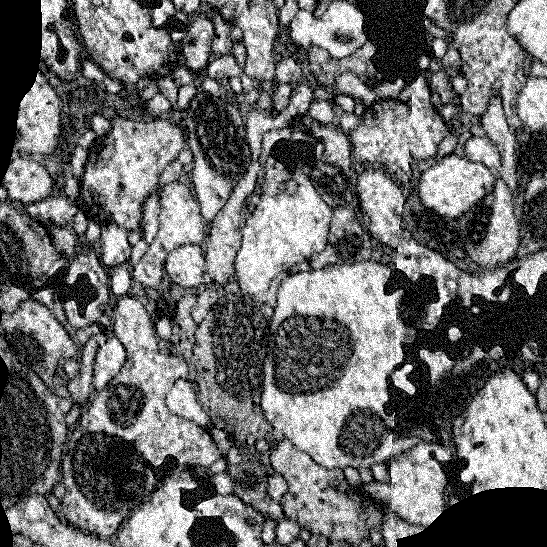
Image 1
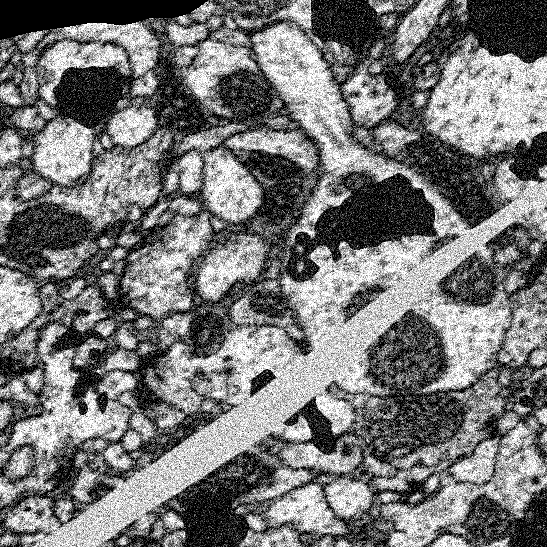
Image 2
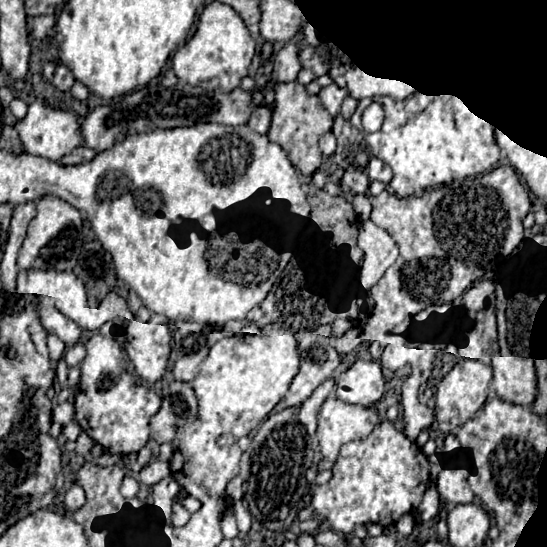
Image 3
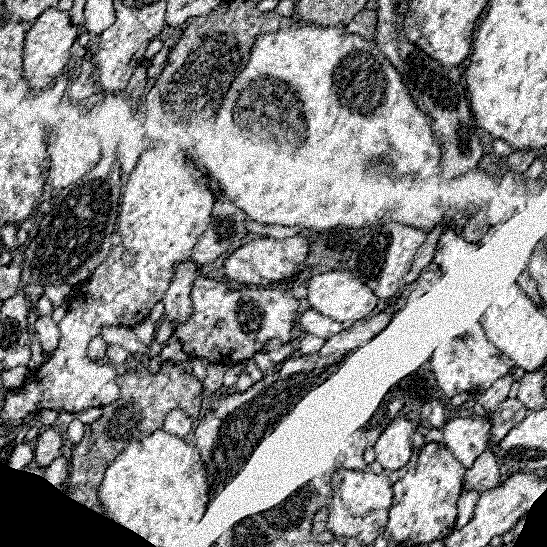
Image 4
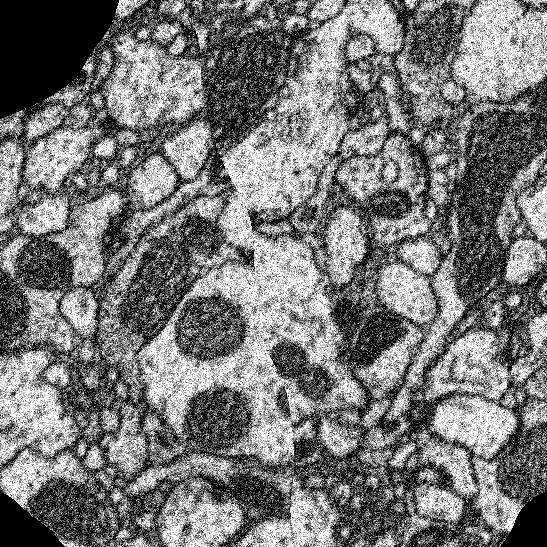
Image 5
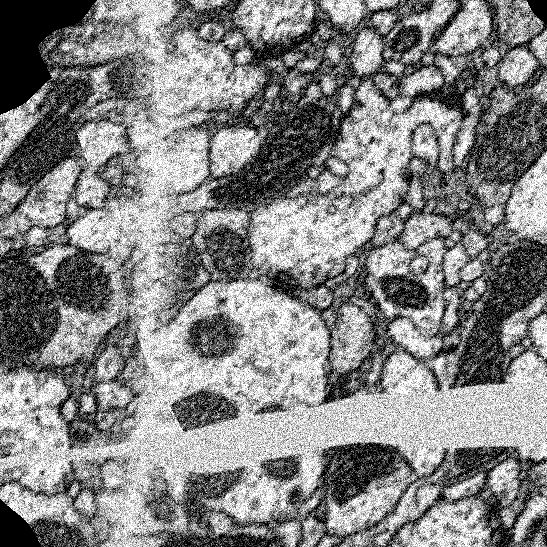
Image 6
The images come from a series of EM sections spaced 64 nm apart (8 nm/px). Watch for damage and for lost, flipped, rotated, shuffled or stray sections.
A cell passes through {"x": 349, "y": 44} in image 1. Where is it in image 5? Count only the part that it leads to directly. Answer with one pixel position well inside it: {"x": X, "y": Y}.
{"x": 267, "y": 183}

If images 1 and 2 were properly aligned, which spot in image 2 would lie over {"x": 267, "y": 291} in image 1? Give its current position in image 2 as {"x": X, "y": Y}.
{"x": 355, "y": 407}

